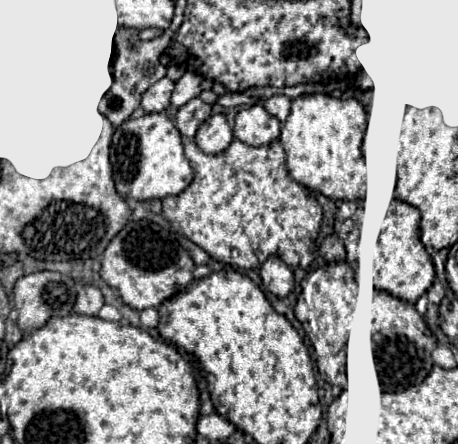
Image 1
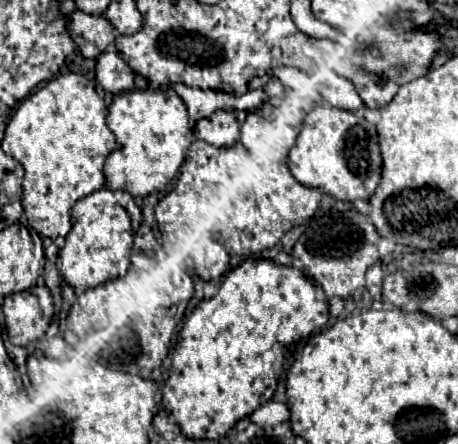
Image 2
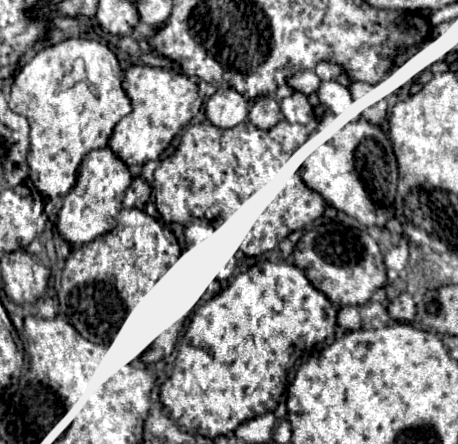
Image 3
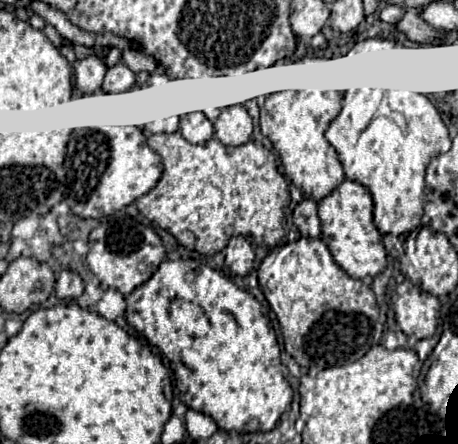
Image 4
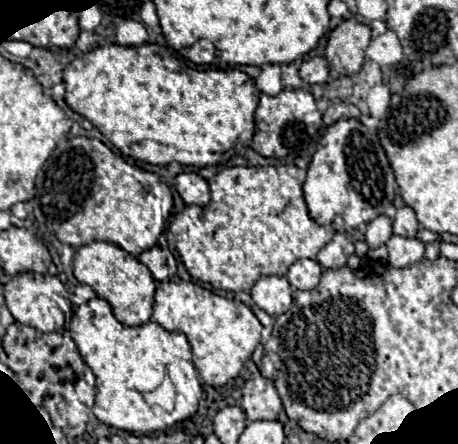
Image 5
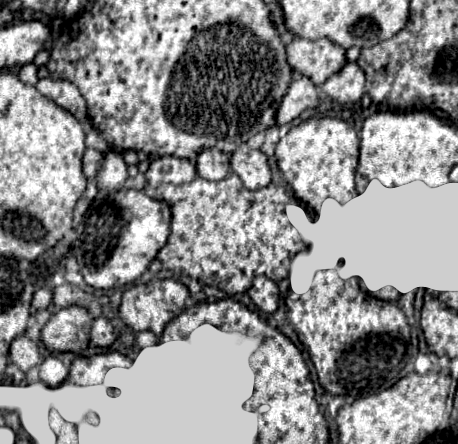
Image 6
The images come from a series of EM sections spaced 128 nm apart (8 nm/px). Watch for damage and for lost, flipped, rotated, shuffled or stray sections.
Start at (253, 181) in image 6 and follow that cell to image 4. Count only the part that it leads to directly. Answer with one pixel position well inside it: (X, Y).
(233, 127)

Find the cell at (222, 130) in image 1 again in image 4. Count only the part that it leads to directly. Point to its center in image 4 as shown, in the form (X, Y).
(196, 129)

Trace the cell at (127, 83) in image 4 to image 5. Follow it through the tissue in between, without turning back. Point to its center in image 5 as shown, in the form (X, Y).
(377, 231)

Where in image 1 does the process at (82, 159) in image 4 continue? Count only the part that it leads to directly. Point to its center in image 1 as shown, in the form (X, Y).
(146, 160)

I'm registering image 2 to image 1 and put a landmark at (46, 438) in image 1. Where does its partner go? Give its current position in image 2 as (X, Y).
(428, 427)

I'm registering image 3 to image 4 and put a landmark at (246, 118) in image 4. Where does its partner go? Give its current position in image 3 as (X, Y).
(216, 105)

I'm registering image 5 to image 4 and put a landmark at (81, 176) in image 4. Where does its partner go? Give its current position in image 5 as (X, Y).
(365, 164)

